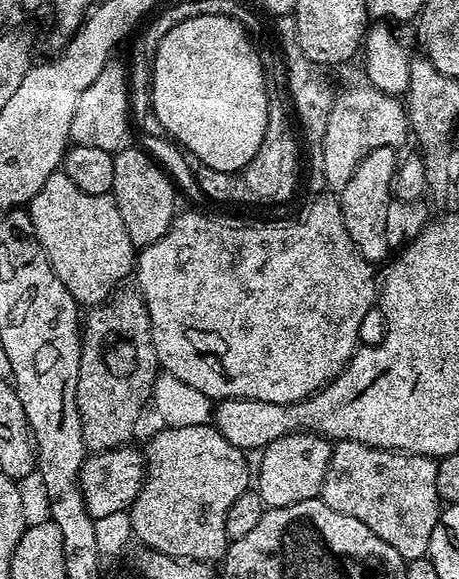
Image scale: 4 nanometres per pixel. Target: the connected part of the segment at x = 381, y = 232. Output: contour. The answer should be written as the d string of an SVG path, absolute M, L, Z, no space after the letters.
M382 147L372 150L361 160L357 170L353 172L348 184L339 191L338 199L341 204L341 215L344 219L344 228L354 246L363 259L371 264L385 258L390 243L387 240L387 218L393 203L393 180L397 174L397 165L400 161L395 147Z

